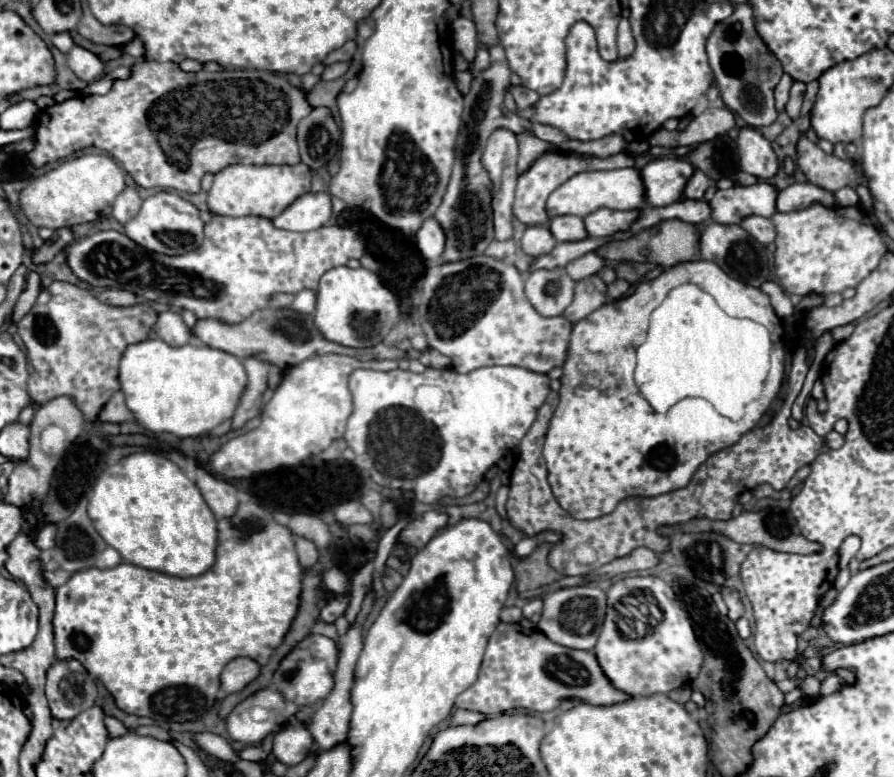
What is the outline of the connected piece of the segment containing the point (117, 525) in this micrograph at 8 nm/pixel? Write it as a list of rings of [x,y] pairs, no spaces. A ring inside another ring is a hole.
[[[143,451],[127,455],[115,465],[109,465],[93,487],[87,513],[107,545],[119,551],[123,559],[121,563],[133,563],[173,577],[197,577],[209,571],[215,563],[215,551],[219,543],[217,519],[207,507],[203,495],[199,495],[197,485],[163,455]]]

